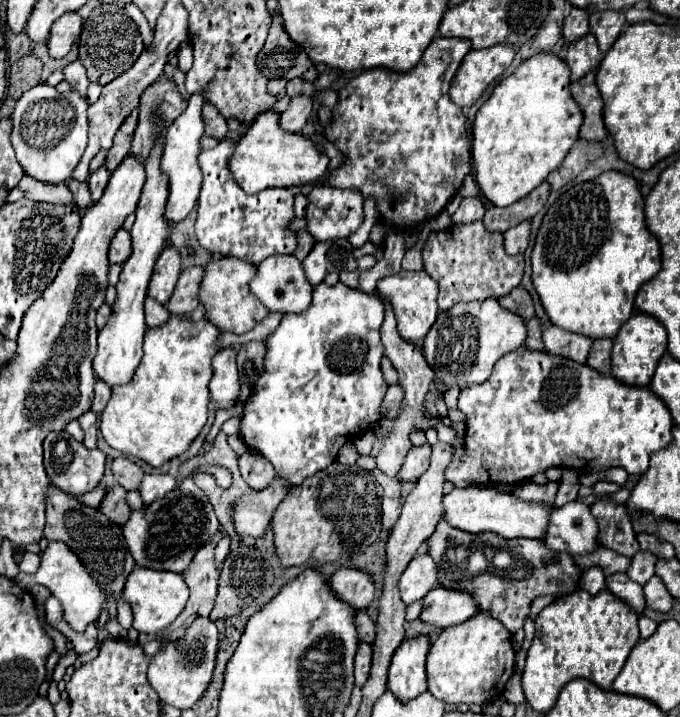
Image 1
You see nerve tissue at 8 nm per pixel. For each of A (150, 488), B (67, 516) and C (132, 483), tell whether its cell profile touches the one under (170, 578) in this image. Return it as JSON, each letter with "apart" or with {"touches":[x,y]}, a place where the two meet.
{"A":"apart","B":{"touches":[126,579]},"C":"apart"}

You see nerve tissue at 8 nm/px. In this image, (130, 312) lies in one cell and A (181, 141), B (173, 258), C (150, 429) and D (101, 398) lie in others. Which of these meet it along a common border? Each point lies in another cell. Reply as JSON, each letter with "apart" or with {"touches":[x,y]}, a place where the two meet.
{"A":{"touches":[167,181]},"B":{"touches":[153,268]},"C":{"touches":[137,366]},"D":{"touches":[105,382]}}

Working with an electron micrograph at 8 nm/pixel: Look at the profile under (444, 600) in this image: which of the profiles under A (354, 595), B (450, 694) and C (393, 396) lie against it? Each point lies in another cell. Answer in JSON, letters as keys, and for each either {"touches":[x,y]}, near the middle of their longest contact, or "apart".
{"A":"apart","B":{"touches":[460,623]},"C":"apart"}

